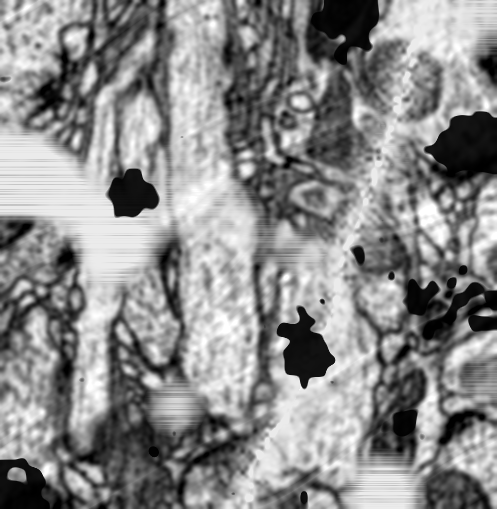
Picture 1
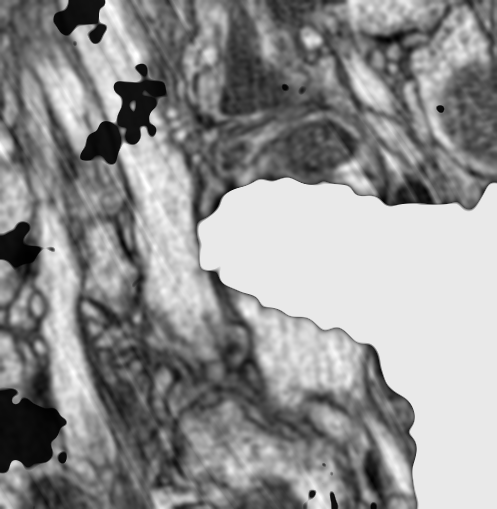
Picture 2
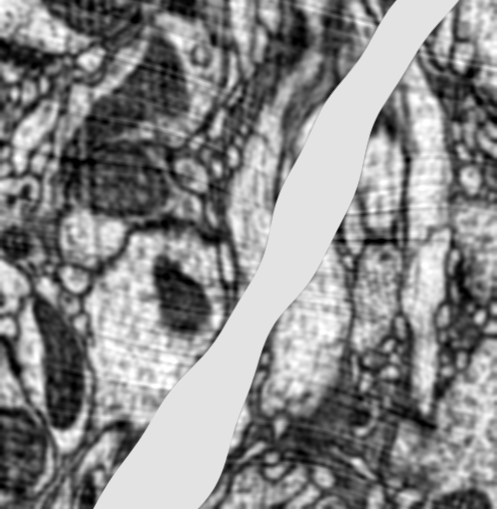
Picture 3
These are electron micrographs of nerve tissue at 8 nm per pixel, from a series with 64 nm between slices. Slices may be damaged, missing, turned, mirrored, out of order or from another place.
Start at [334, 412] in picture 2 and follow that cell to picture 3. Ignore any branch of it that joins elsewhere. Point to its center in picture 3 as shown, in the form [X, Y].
[107, 447]

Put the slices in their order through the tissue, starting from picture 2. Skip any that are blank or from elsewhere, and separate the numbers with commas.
2, 1, 3

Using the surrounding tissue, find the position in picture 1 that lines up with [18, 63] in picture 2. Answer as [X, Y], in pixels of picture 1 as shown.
[100, 92]

